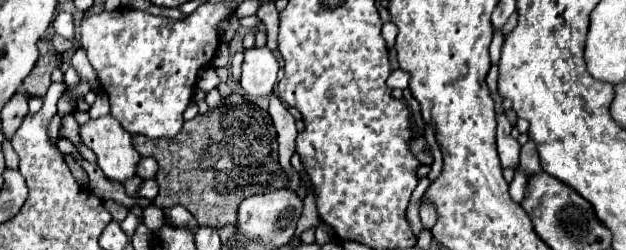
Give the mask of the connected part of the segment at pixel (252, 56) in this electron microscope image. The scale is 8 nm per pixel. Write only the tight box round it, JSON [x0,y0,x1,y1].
[240,48,278,96]

